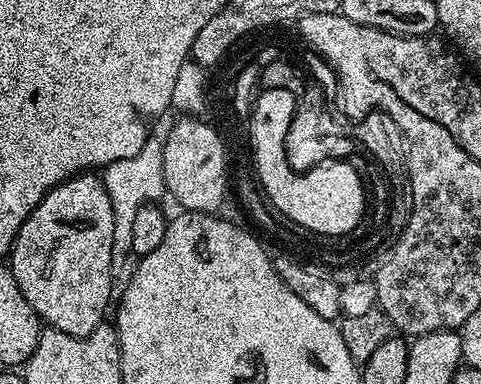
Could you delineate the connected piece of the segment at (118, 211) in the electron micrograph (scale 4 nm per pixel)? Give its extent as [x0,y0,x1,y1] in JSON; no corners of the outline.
[101,132,167,280]

